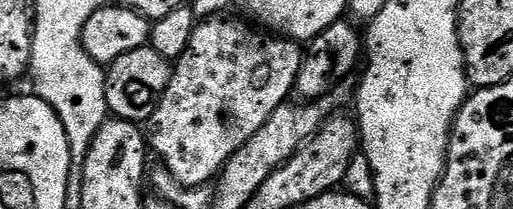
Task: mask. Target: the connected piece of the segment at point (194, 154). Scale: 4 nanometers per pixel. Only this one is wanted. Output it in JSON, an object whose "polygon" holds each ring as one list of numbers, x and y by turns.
{"polygon":[[214,17,198,22,197,28,191,33,191,42,187,45,187,53,183,53,183,57,179,57,172,64,173,76,167,85,167,93,161,98,161,103,155,109,155,113,147,124,147,143,151,148,152,154,161,157,160,162,168,168,174,179,183,187,202,187,208,184,208,179,209,182,216,180,217,176,221,174,221,169,225,166,225,162,246,141,251,137,255,137,255,133,259,133,259,129,263,129,267,117,271,117,271,113,275,113,275,109,279,109,279,105,286,102,294,94,297,78,299,77,299,69,301,68,302,44,288,37,269,37,273,39,261,40,260,33,262,34,262,32,256,26,246,22,244,18,241,19,225,20,225,17]]}

